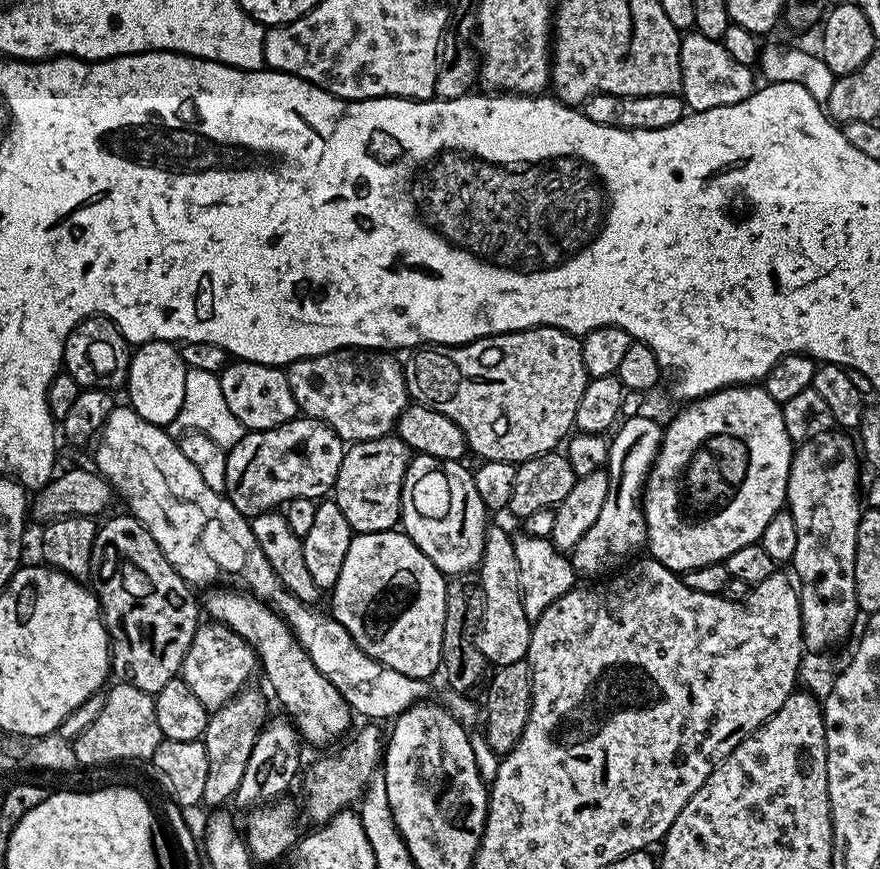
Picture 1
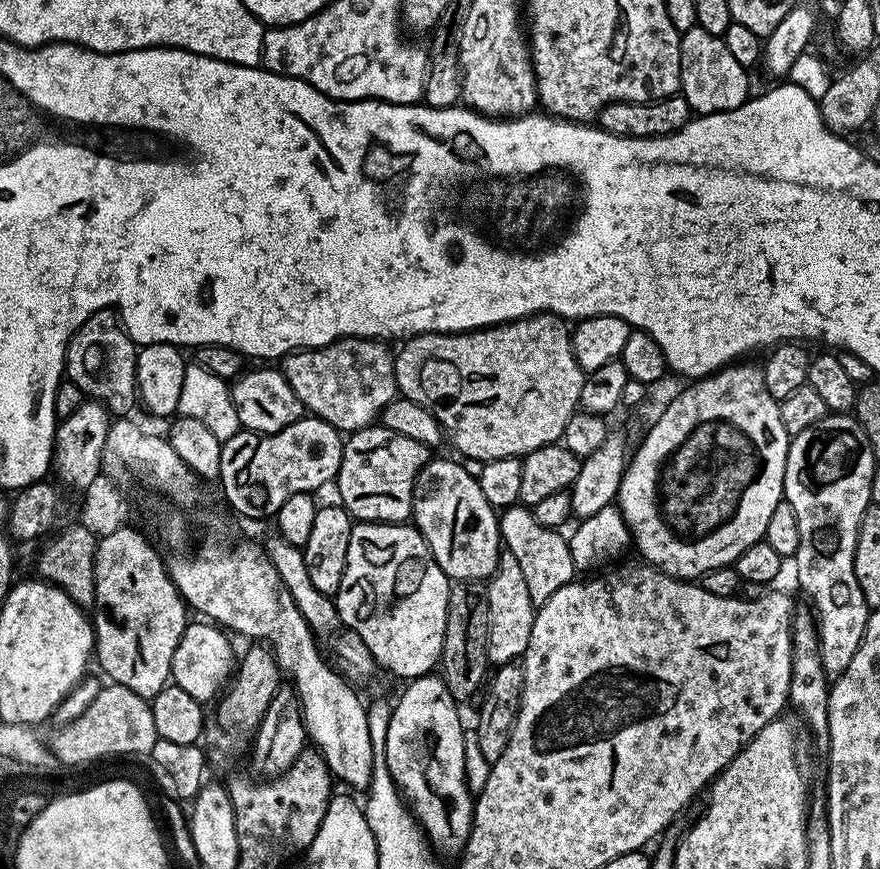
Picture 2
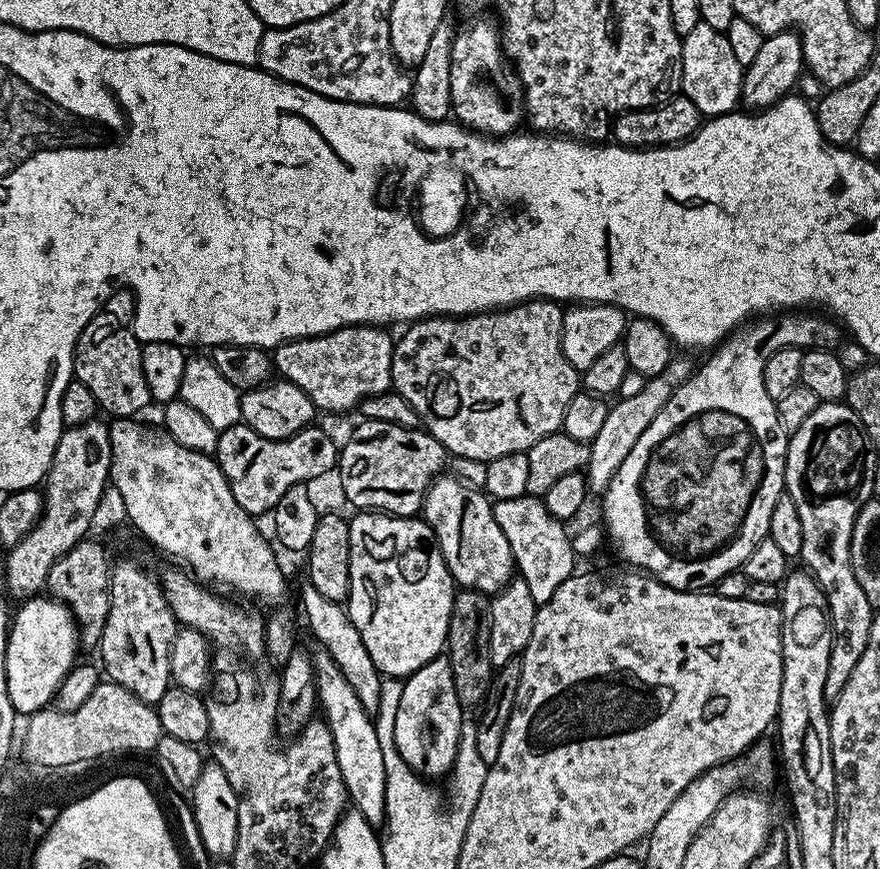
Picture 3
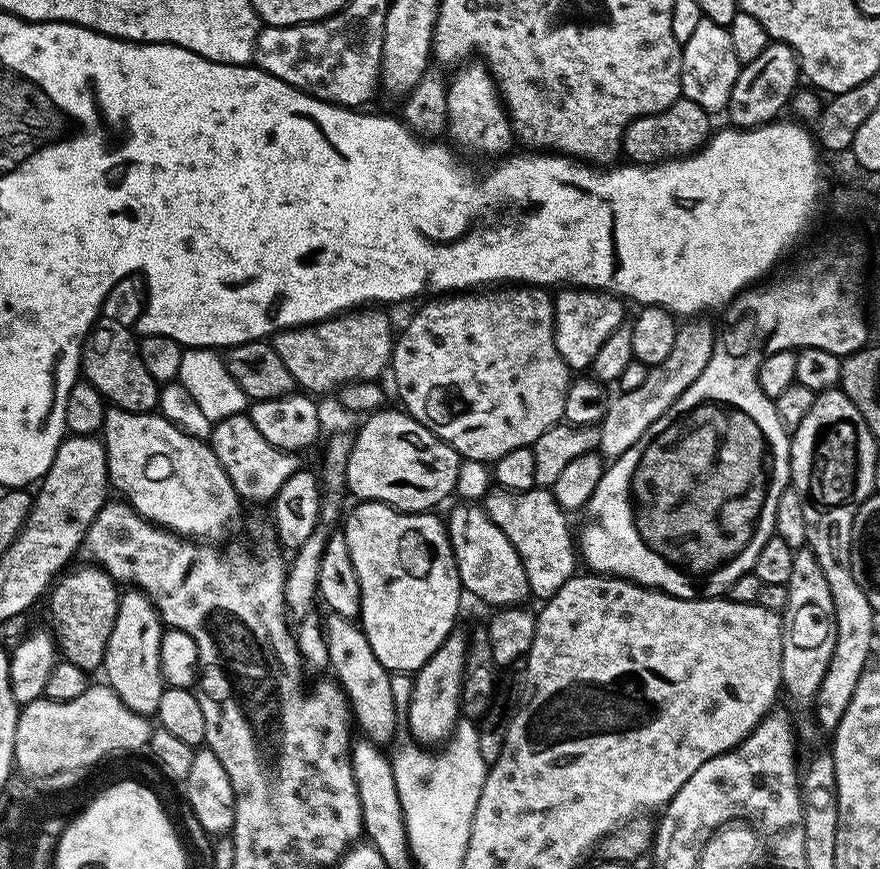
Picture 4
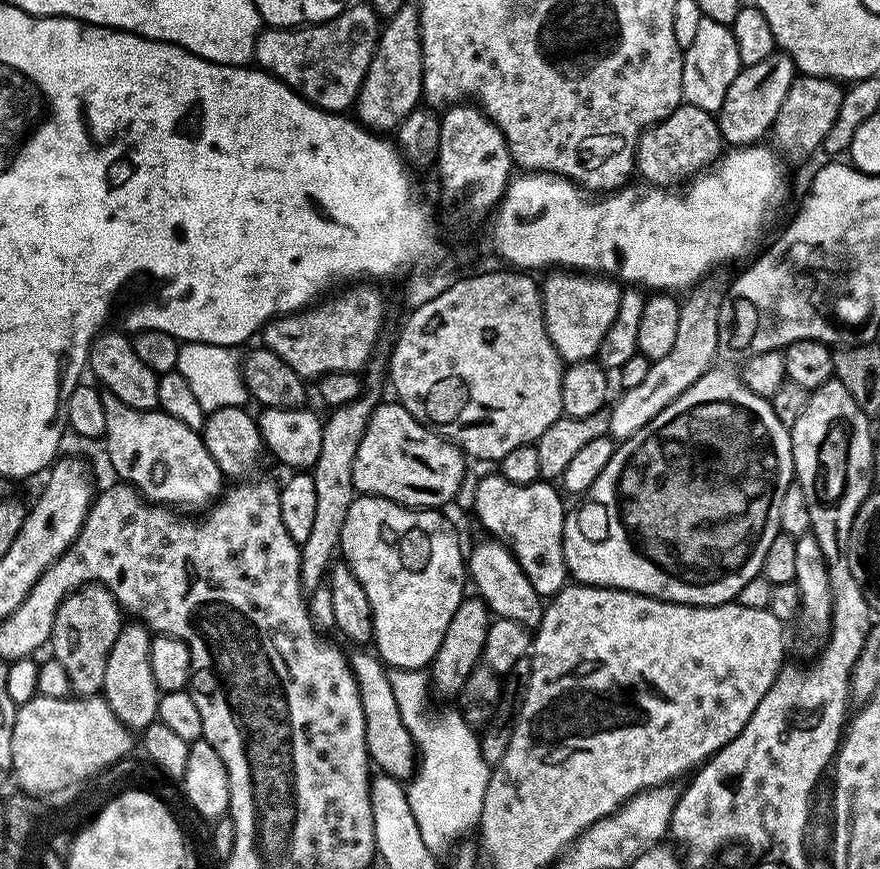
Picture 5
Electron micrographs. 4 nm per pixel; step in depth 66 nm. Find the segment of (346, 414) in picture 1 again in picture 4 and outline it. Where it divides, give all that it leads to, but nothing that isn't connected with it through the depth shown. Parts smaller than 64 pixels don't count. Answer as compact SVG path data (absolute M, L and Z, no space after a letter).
M365 306L353 311L334 316L330 320L321 320L319 324L309 324L302 328L285 328L271 337L274 350L278 350L278 358L294 374L297 385L305 393L316 392L335 393L343 384L349 384L355 380L379 381L380 375L385 375L392 359L392 345L394 343L394 331L392 324L383 307Z

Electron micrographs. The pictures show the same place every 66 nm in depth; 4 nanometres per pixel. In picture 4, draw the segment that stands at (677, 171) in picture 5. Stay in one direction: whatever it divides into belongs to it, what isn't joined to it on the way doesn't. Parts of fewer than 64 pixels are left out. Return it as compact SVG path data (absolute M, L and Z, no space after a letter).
M683 98L675 100L670 106L666 106L666 110L658 114L640 116L628 124L627 130L624 131L623 155L633 164L647 165L669 158L690 156L712 135L712 120L710 113L698 106L698 102L690 102Z

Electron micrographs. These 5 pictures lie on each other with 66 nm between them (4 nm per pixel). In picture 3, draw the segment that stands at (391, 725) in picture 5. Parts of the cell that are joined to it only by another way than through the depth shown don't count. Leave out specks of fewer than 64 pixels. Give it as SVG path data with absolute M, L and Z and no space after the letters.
M309 583L303 585L300 592L300 604L304 607L304 616L308 619L308 628L316 635L316 640L323 651L334 658L338 670L342 670L342 678L354 686L354 694L358 694L358 702L369 712L375 713L380 706L380 691L384 688L382 673L374 666L358 630L354 630L354 622L350 622L347 607L343 603L331 600L318 594Z

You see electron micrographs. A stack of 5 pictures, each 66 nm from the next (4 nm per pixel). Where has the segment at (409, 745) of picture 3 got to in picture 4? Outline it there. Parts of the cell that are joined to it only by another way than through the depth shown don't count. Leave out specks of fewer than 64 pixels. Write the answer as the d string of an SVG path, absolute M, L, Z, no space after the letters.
M453 630L448 637L430 654L430 658L415 672L412 682L412 693L408 699L408 710L406 719L408 719L408 728L412 731L411 739L420 746L440 746L452 735L456 728L456 721L461 719L460 710L460 691L464 681L464 669L468 667L468 642L465 633L460 630Z

